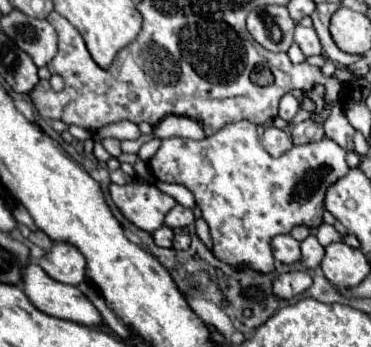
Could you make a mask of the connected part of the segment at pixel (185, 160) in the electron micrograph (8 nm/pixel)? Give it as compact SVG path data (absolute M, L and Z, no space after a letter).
M248 120L226 124L202 140L162 140L150 168L158 180L178 182L194 192L202 218L210 226L216 258L226 264L246 262L258 272L274 270L270 240L276 234L288 234L298 224L308 228L322 224L324 192L350 170L346 150L330 138L294 146L280 158L272 158L258 140L256 124Z

